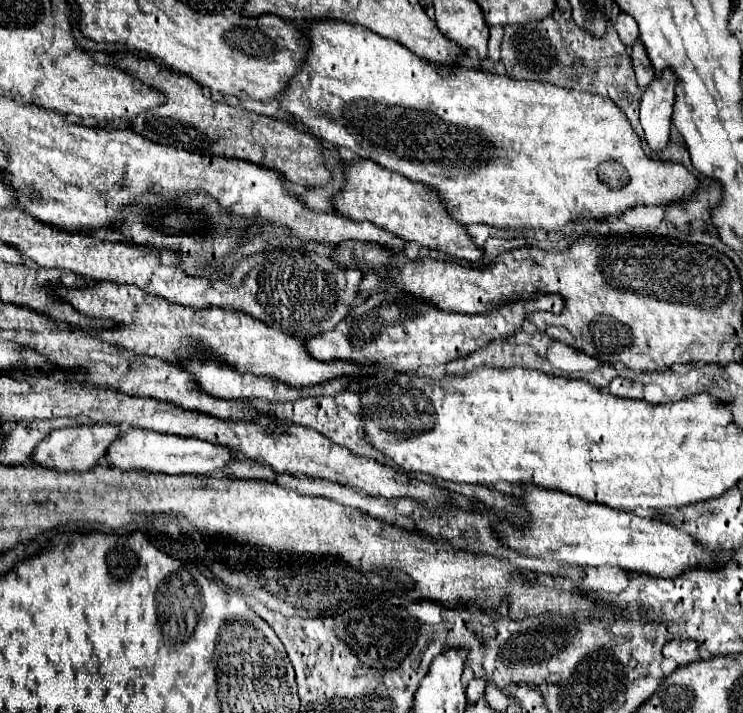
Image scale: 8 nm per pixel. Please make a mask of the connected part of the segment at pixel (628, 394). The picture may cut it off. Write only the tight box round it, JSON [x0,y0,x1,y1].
[608,378,642,400]

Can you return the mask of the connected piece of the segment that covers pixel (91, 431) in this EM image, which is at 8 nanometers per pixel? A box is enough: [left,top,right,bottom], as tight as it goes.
[32,424,120,472]

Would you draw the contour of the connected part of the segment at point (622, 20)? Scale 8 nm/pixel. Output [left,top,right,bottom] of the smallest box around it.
[614,12,638,46]

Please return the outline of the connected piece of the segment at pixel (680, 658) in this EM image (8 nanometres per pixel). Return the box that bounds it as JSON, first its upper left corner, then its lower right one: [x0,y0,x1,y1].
[664,640,700,666]

